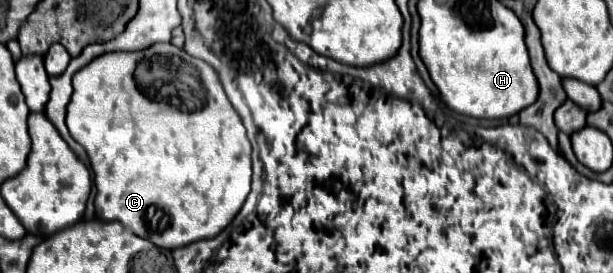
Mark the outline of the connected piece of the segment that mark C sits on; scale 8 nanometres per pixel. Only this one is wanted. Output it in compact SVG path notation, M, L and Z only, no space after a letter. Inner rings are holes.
M155 43L143 51L133 51L133 53L105 53L101 57L93 59L89 65L85 65L85 69L79 69L73 75L73 97L67 107L67 127L69 127L71 137L87 151L87 157L91 157L91 169L95 173L95 187L97 187L97 195L95 195L97 217L105 219L105 221L119 221L123 227L131 229L137 237L149 239L153 245L157 245L161 249L171 251L171 249L189 245L197 239L209 239L213 235L219 235L233 221L233 217L243 207L243 203L249 195L249 189L251 189L251 145L249 145L245 127L243 127L237 111L229 103L215 69L201 59L189 57L183 49L177 49L171 43ZM169 55L177 55L177 59L185 59L185 63L189 63L189 67L197 67L197 75L201 75L197 79L201 79L201 91L205 91L201 111L177 111L177 107L169 107L169 103L165 103L165 99L157 99L157 91L153 91L153 87L157 87L157 75L161 75L161 59L169 59Z

